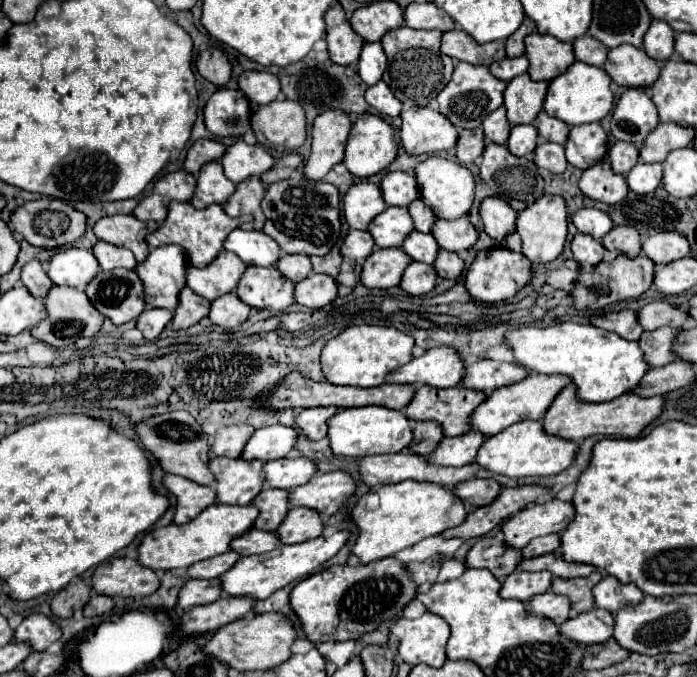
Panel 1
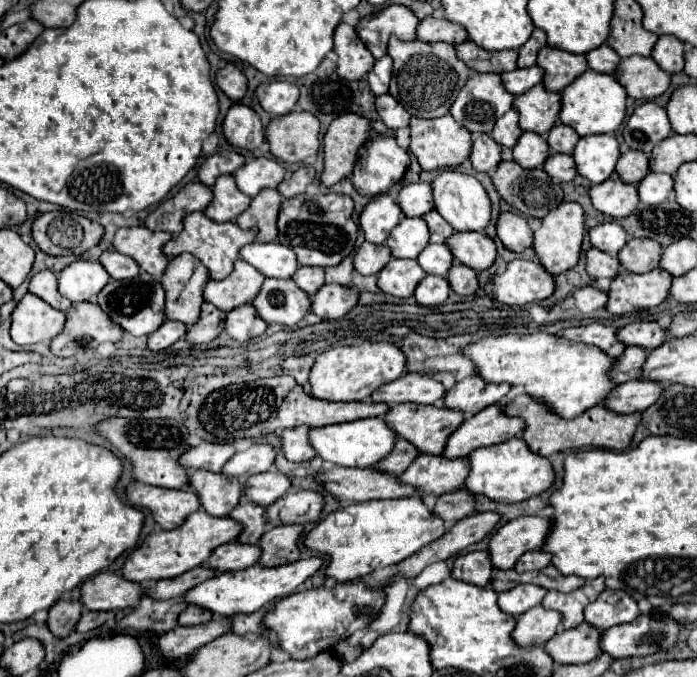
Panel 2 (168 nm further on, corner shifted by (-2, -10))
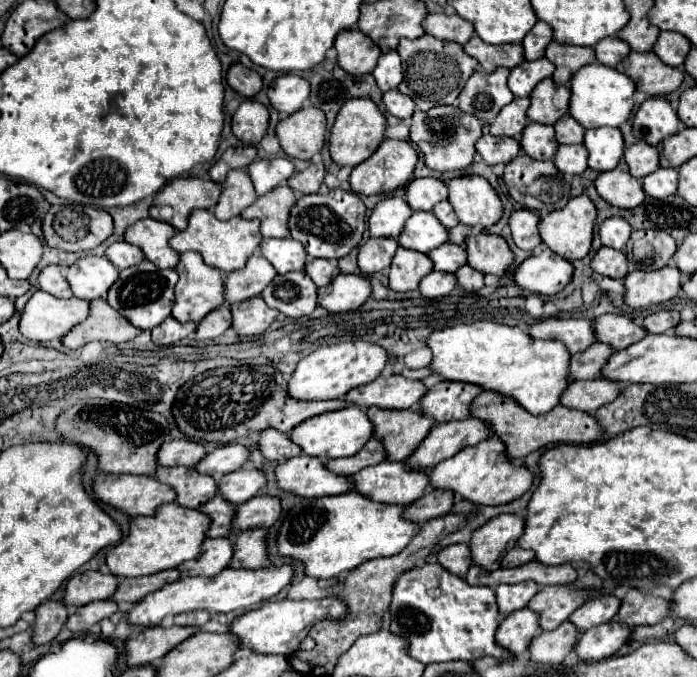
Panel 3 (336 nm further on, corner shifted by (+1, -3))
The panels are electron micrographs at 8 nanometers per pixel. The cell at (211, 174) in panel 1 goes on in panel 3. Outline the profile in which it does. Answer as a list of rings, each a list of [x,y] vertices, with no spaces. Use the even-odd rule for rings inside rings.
[[[235,169],[227,173],[225,183],[221,185],[221,197],[215,205],[215,217],[227,221],[239,215],[245,207],[249,207],[257,199],[253,183],[243,169]]]

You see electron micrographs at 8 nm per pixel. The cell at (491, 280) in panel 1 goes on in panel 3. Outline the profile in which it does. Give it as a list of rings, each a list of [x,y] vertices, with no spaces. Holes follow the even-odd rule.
[[[545,249],[539,257],[531,255],[515,269],[515,285],[525,293],[559,293],[573,275],[573,265]]]

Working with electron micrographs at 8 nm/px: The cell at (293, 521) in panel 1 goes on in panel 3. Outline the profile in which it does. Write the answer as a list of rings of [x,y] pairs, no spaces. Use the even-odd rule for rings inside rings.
[[[247,529],[239,531],[235,539],[235,555],[229,567],[243,567],[243,569],[261,569],[271,567],[269,551],[267,551],[267,529]]]

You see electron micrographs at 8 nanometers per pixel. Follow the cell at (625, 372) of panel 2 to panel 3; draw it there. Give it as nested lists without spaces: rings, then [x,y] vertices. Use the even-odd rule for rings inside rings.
[[[595,343],[583,353],[575,353],[571,357],[571,377],[573,379],[597,379],[603,377],[599,375],[599,367],[607,363],[611,357],[613,347],[607,347],[607,343]]]

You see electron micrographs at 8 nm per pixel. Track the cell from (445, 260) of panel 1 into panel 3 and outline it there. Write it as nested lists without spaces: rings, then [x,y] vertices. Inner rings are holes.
[[[469,265],[459,267],[459,271],[455,271],[455,277],[457,277],[459,285],[469,293],[477,293],[483,287],[483,273],[479,273],[477,269],[473,269]]]

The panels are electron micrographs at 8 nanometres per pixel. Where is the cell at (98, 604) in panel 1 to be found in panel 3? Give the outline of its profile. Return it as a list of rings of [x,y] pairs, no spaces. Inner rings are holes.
[[[107,599],[107,601],[93,601],[93,603],[87,603],[83,607],[77,607],[77,609],[71,609],[69,613],[69,619],[67,619],[67,627],[69,631],[89,631],[93,625],[97,625],[99,621],[103,621],[105,617],[111,617],[115,611],[117,611],[117,603],[113,599]]]

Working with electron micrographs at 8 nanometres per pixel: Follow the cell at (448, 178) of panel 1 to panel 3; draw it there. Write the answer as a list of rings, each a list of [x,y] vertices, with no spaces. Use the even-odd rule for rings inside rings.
[[[461,175],[447,183],[449,203],[463,225],[481,223],[485,229],[501,219],[503,205],[485,177]]]

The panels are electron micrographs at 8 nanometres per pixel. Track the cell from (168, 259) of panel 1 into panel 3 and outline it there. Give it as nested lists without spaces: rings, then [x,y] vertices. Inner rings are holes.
[[[183,253],[179,255],[179,263],[175,267],[179,281],[175,285],[175,305],[173,317],[181,323],[201,321],[211,309],[223,303],[223,271],[205,265],[199,253]]]

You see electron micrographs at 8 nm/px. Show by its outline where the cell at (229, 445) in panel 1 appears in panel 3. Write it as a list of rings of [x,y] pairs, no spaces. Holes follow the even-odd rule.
[[[177,439],[163,443],[163,447],[159,449],[159,463],[163,467],[175,467],[175,465],[195,467],[205,455],[207,455],[205,445],[187,439]]]

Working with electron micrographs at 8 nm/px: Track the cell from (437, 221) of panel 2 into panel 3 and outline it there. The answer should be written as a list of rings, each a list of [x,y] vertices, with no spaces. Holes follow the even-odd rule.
[[[447,201],[437,203],[437,205],[433,207],[433,213],[437,215],[439,221],[443,221],[443,225],[445,225],[447,229],[453,229],[453,227],[459,223],[457,217],[455,217],[455,213],[453,213],[453,209],[451,209],[451,205],[449,205]]]

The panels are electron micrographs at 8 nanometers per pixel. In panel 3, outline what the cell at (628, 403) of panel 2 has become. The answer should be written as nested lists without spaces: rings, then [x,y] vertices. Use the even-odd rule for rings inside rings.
[[[609,379],[595,381],[573,381],[561,397],[561,405],[575,407],[579,411],[595,413],[599,407],[611,403],[615,395],[619,395],[619,383],[611,383]]]

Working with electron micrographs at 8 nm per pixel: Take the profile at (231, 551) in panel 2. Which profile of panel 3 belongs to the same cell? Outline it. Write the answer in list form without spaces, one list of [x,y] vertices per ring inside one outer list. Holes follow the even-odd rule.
[[[229,537],[205,539],[203,545],[201,545],[199,559],[191,559],[187,563],[181,563],[179,571],[183,571],[185,575],[213,577],[213,575],[221,573],[229,565],[233,553],[235,553],[233,539],[229,539]]]

